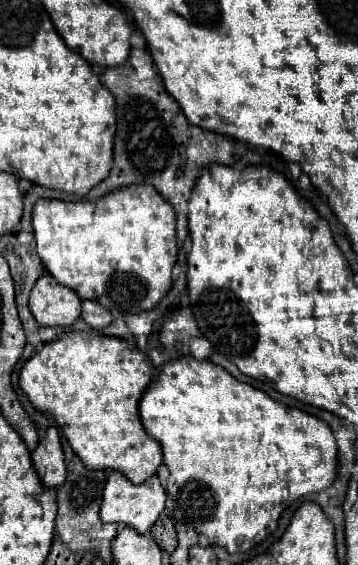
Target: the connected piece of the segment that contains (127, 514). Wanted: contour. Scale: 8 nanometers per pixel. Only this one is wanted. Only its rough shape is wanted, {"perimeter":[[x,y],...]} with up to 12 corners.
{"perimeter":[[111,472],[103,522],[145,534],[165,508],[157,476],[131,484]]}

